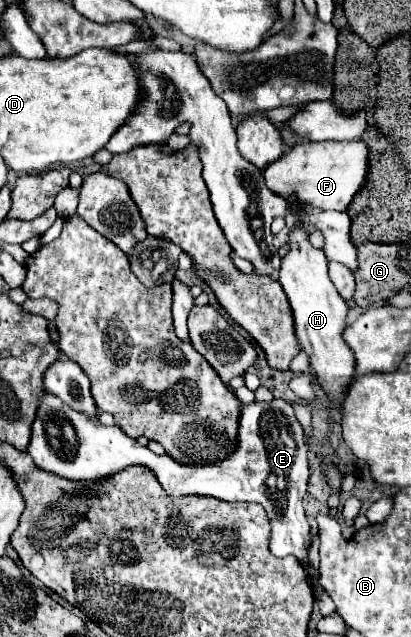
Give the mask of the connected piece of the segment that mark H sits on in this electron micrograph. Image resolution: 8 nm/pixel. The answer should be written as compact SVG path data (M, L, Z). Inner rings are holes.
M297 224L289 232L289 250L281 258L279 268L279 282L291 302L293 318L295 318L295 334L301 344L301 348L309 356L309 366L315 370L319 378L319 386L323 392L333 398L333 402L343 402L345 390L349 388L349 382L353 382L355 374L355 358L349 346L345 346L345 340L341 338L345 330L345 316L347 316L347 304L335 290L333 282L327 276L327 258L321 248L313 248L309 242L309 230L305 230L301 224Z

